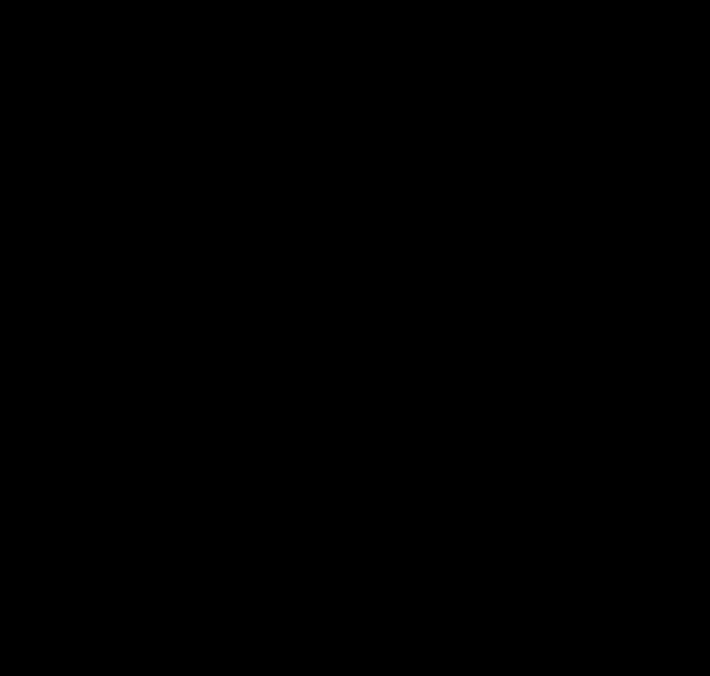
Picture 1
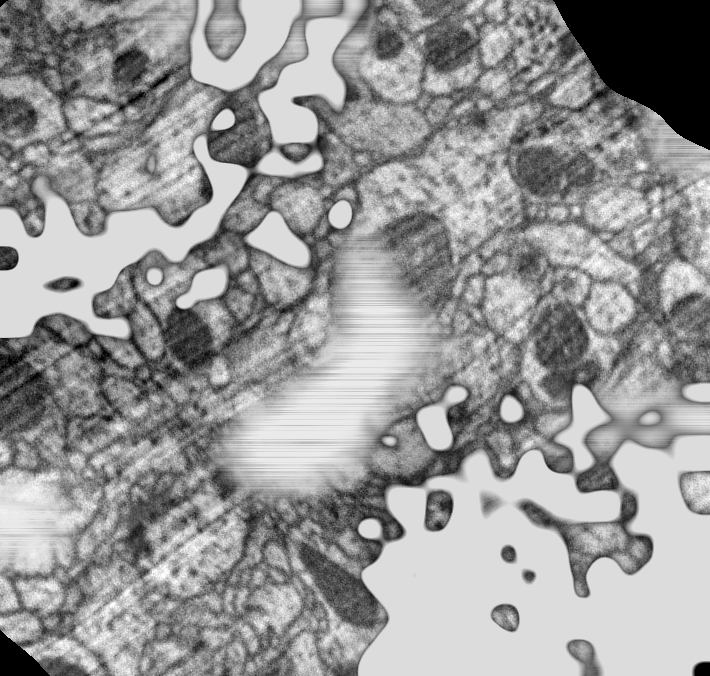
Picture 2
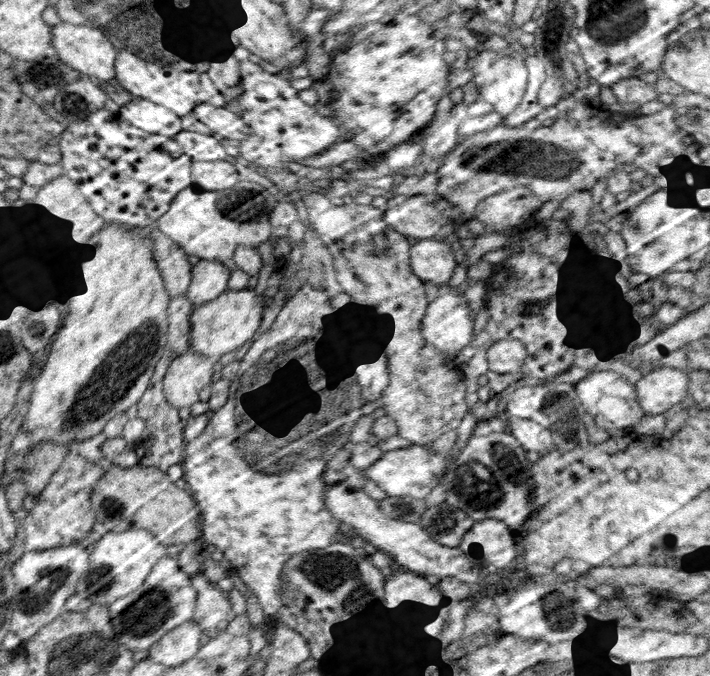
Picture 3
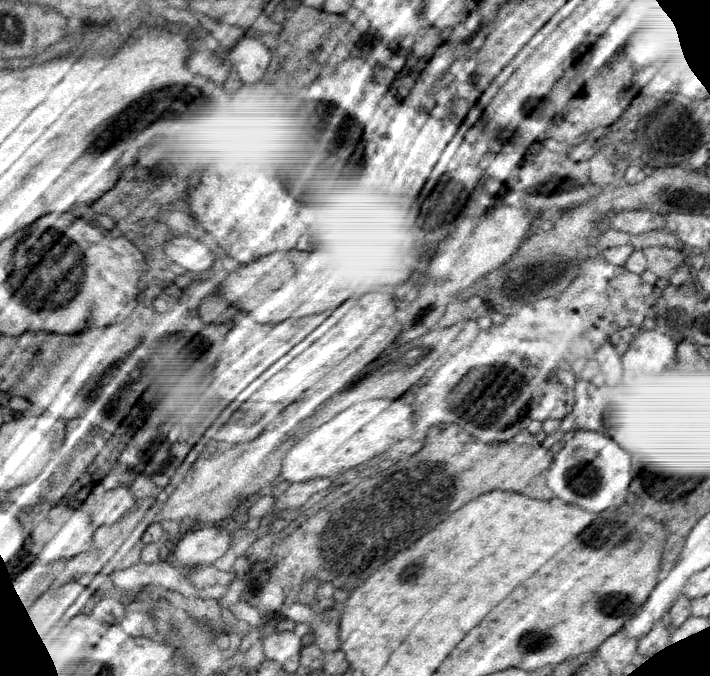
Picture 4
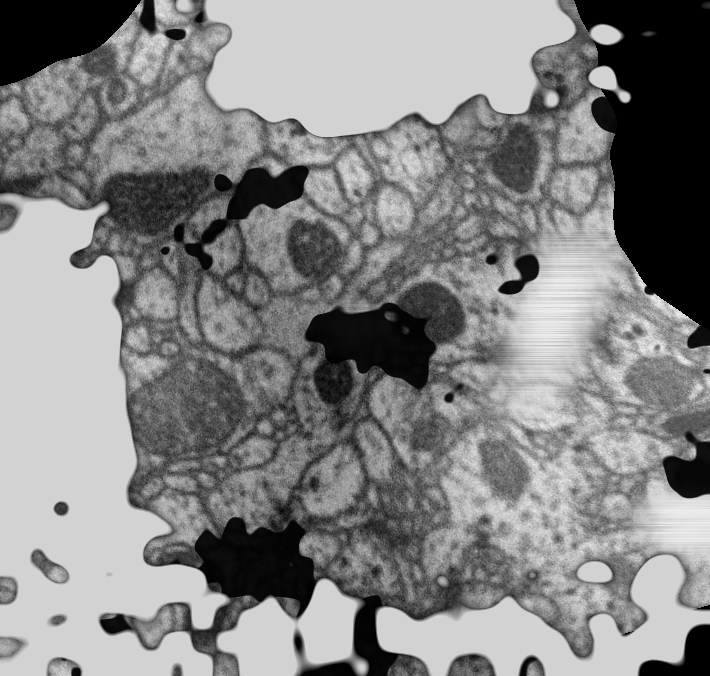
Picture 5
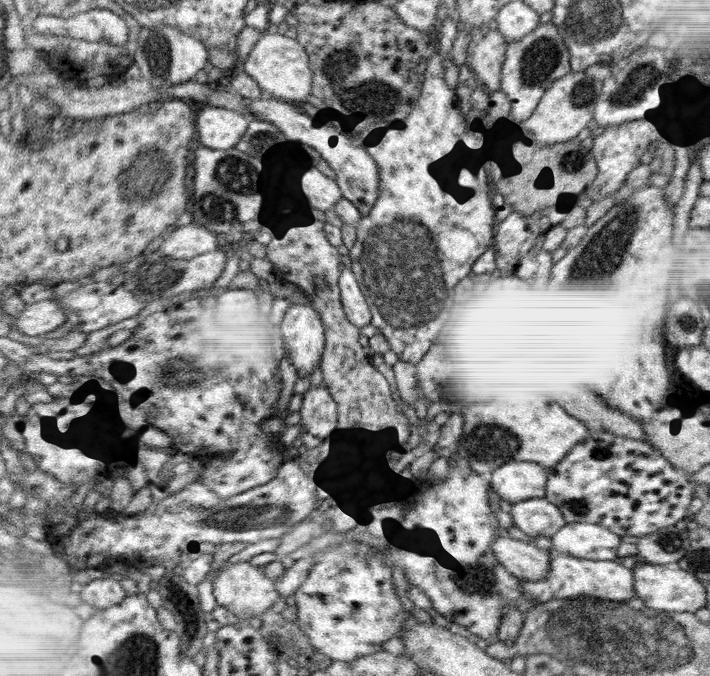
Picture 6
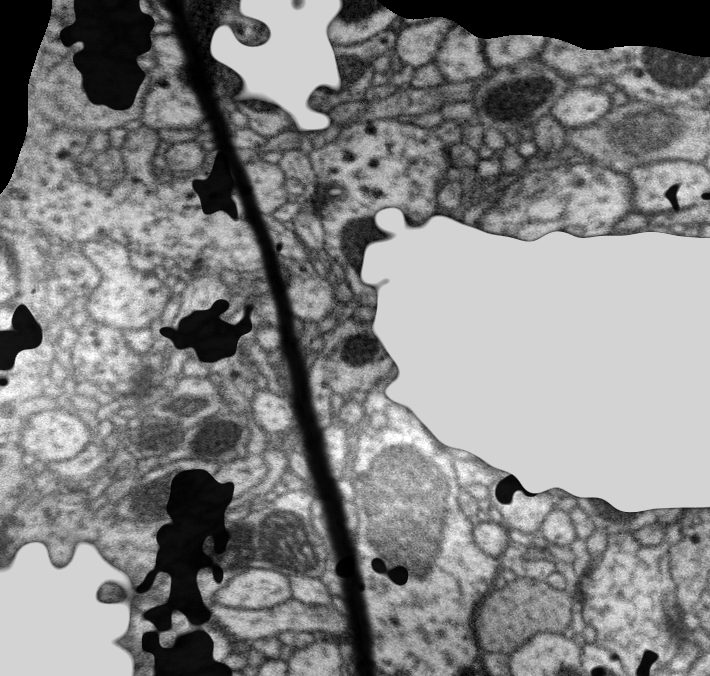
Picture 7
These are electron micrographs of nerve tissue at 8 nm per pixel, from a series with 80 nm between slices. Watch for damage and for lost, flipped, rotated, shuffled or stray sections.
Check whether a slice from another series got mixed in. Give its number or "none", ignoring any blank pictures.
4

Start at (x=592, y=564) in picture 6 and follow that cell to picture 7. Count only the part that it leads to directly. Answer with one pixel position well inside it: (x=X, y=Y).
(x=577, y=202)

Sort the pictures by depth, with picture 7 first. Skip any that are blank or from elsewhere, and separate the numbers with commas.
7, 5, 2, 3, 6

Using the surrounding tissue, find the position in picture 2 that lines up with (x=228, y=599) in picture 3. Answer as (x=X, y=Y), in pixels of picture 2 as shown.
(x=495, y=92)

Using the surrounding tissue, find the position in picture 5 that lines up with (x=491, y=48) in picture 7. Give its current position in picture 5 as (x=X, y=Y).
(x=572, y=165)

